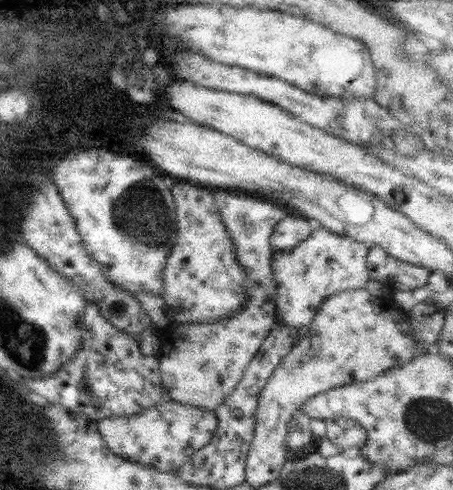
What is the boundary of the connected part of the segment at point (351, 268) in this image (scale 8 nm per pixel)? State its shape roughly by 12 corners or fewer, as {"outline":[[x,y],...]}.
{"outline":[[320,226],[276,251],[275,321],[309,326],[365,288],[370,245]]}

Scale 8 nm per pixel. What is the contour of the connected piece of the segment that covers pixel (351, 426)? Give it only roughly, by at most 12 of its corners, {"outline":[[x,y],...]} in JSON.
{"outline":[[356,419],[326,420],[326,433],[342,455],[352,456],[366,429]]}

